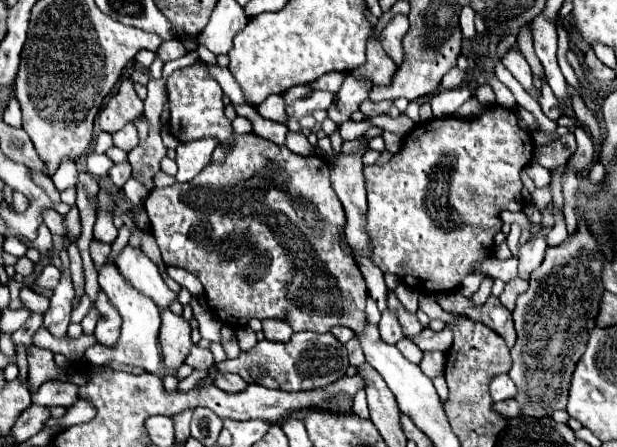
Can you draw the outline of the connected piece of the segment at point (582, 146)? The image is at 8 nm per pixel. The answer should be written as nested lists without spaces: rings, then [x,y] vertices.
[[[576,127],[574,135],[576,135],[576,141],[578,141],[578,149],[568,159],[568,165],[576,173],[582,173],[582,171],[588,171],[594,163],[594,143],[592,143],[592,137],[586,133],[584,127]]]

